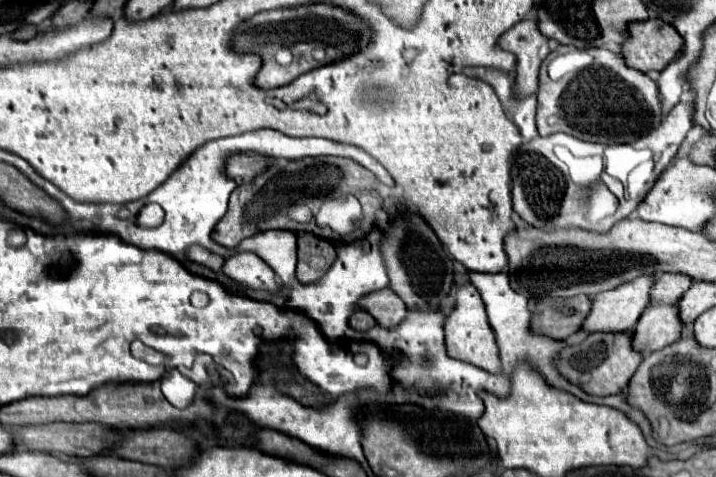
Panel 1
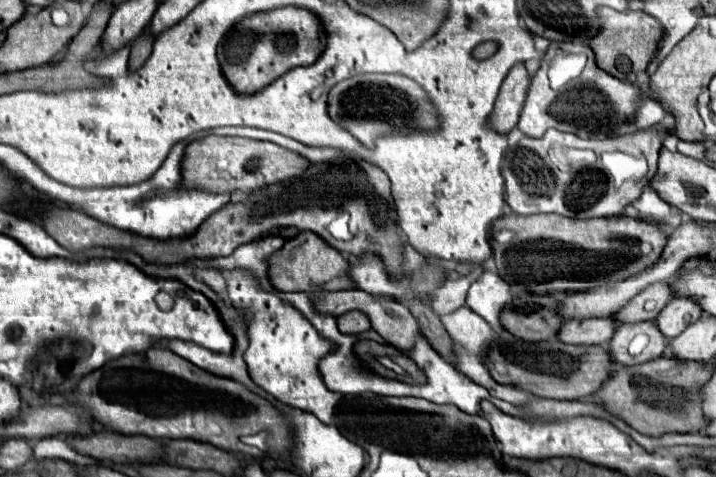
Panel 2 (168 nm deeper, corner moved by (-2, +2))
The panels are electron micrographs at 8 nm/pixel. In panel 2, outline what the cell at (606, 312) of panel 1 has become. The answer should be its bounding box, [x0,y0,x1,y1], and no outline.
[559,314,619,348]

